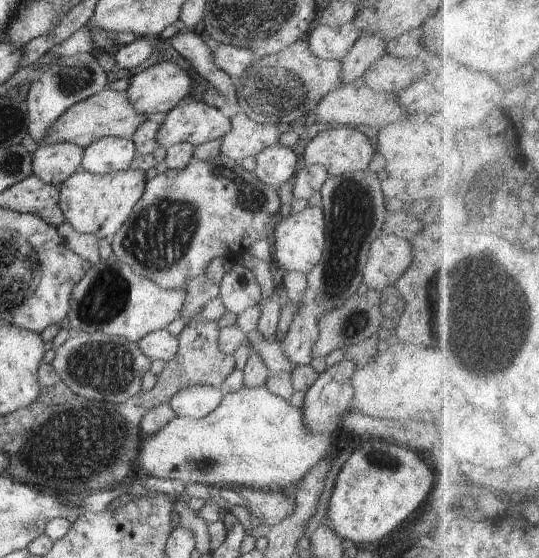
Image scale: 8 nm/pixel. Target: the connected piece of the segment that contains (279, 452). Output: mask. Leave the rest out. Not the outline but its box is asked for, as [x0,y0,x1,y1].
[137,386,333,492]

